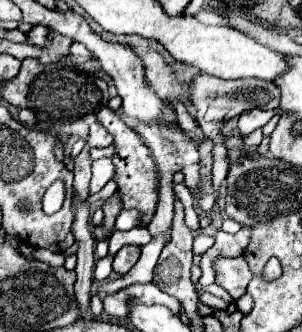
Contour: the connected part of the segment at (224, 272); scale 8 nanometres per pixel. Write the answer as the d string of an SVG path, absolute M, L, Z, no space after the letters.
M243 256L239 258L215 258L213 262L215 270L215 284L223 286L233 300L239 300L247 292L247 284L253 278L253 272L249 270Z

